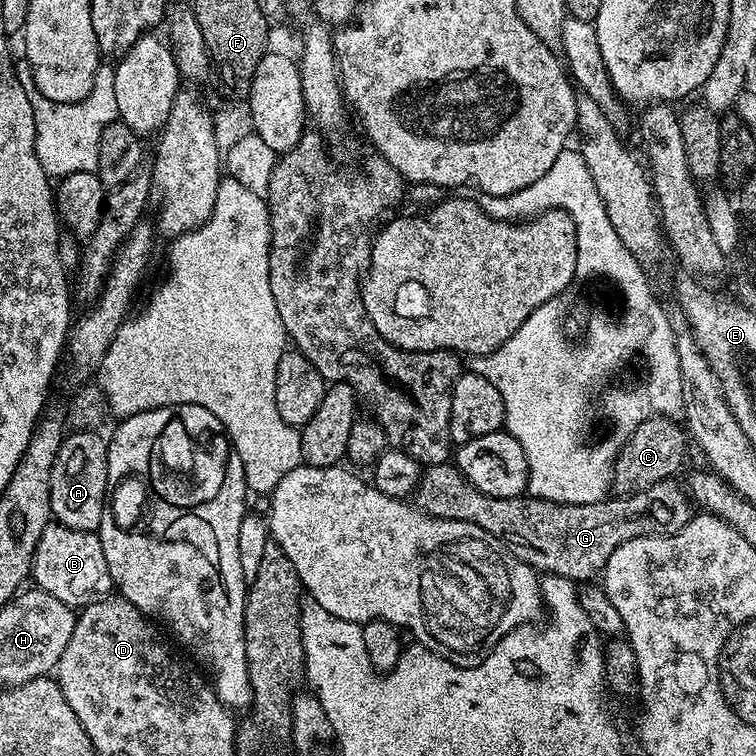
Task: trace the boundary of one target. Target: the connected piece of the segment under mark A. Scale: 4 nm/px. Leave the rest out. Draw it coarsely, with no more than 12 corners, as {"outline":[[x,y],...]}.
{"outline":[[65,435],[50,478],[53,517],[99,529],[110,491],[108,440]]}

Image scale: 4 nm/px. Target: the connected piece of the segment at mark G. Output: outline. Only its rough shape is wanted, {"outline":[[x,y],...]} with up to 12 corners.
{"outline":[[455,463],[414,504],[482,526],[537,573],[588,582],[622,542],[669,536],[694,504],[676,478],[633,496],[494,498]]}

